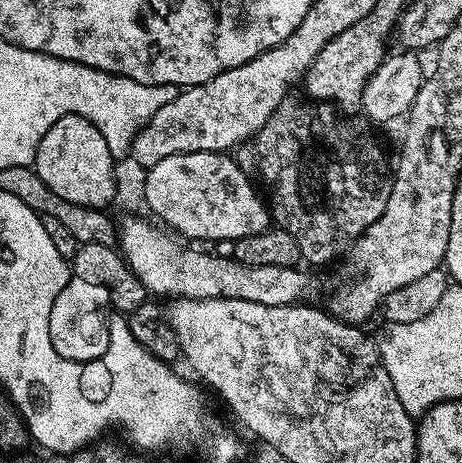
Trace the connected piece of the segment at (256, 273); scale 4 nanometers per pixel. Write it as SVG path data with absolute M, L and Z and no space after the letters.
M127 215L123 220L118 220L117 247L122 257L130 264L135 277L152 296L167 295L166 297L177 299L240 299L257 301L257 305L290 307L302 304L306 300L303 298L315 291L314 279L299 271L298 266L250 267L239 263L233 257L227 256L226 259L223 255L210 255L207 251L190 251L189 248L182 247L187 245L168 234L162 226L156 225L150 218L147 219Z

